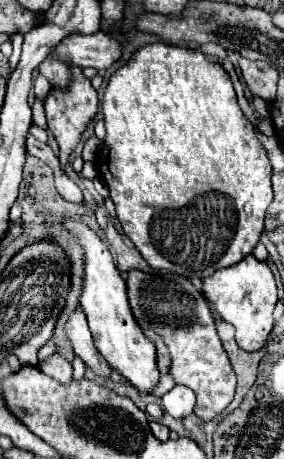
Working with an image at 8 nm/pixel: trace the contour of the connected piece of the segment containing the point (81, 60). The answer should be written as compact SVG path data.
M100 31L94 35L68 35L66 39L52 49L50 57L70 67L94 67L96 71L104 71L120 57L120 43Z

